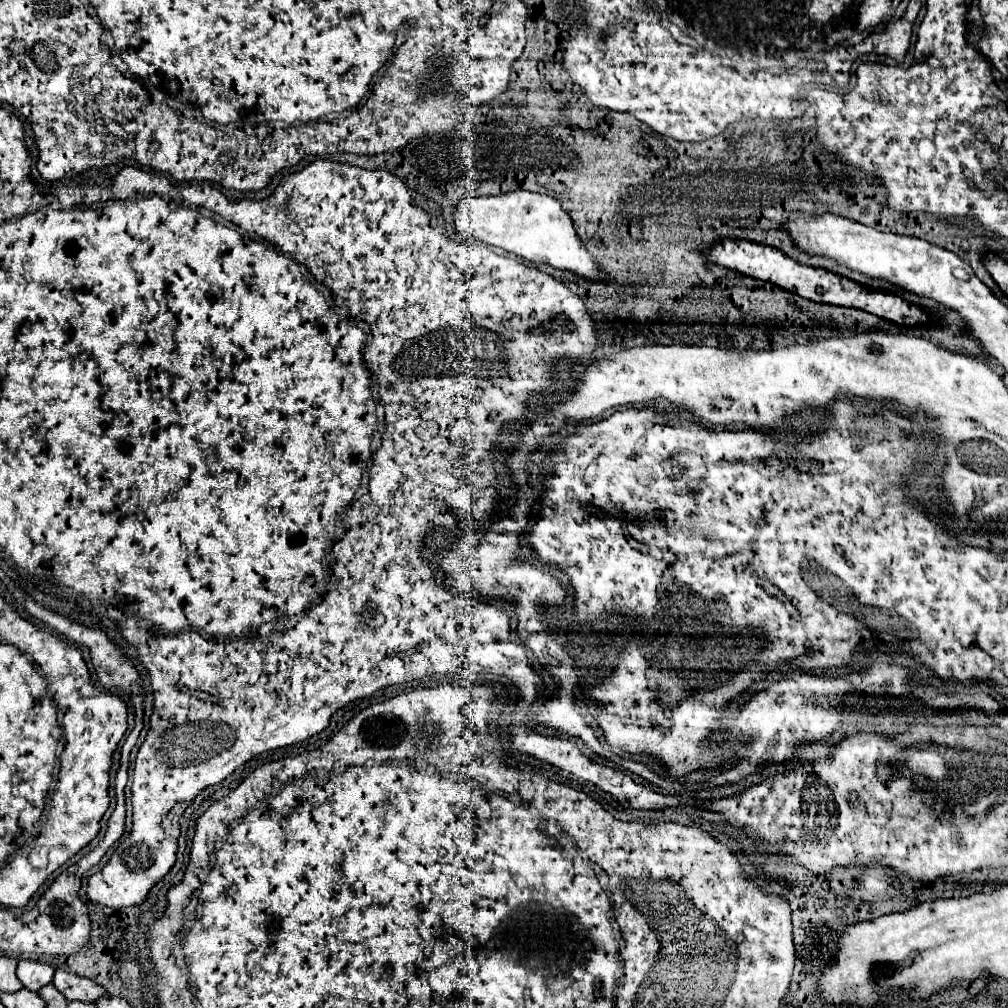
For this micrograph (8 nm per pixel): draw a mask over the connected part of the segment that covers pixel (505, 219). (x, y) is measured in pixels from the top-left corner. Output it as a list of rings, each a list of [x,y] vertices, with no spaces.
[[[515,190],[507,194],[497,194],[497,196],[485,196],[485,198],[467,196],[455,206],[453,226],[457,234],[463,238],[473,238],[473,240],[503,248],[529,262],[535,262],[535,264],[543,262],[559,270],[571,270],[585,278],[591,278],[591,276],[605,278],[597,262],[579,242],[579,236],[575,232],[575,226],[569,214],[551,196],[525,192],[525,190]]]

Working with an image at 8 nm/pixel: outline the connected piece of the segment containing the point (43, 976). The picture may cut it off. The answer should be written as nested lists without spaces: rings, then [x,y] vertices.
[[[19,960],[19,966],[17,966],[19,980],[25,984],[27,990],[33,990],[33,992],[39,992],[43,986],[51,984],[53,974],[55,974],[53,966],[47,966],[35,960]]]

